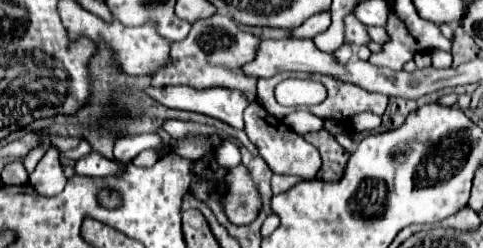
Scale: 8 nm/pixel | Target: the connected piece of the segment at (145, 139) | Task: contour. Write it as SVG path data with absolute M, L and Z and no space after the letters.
M139 134L139 136L125 136L115 140L115 158L123 164L129 164L141 150L147 148L161 148L161 138L157 134Z

